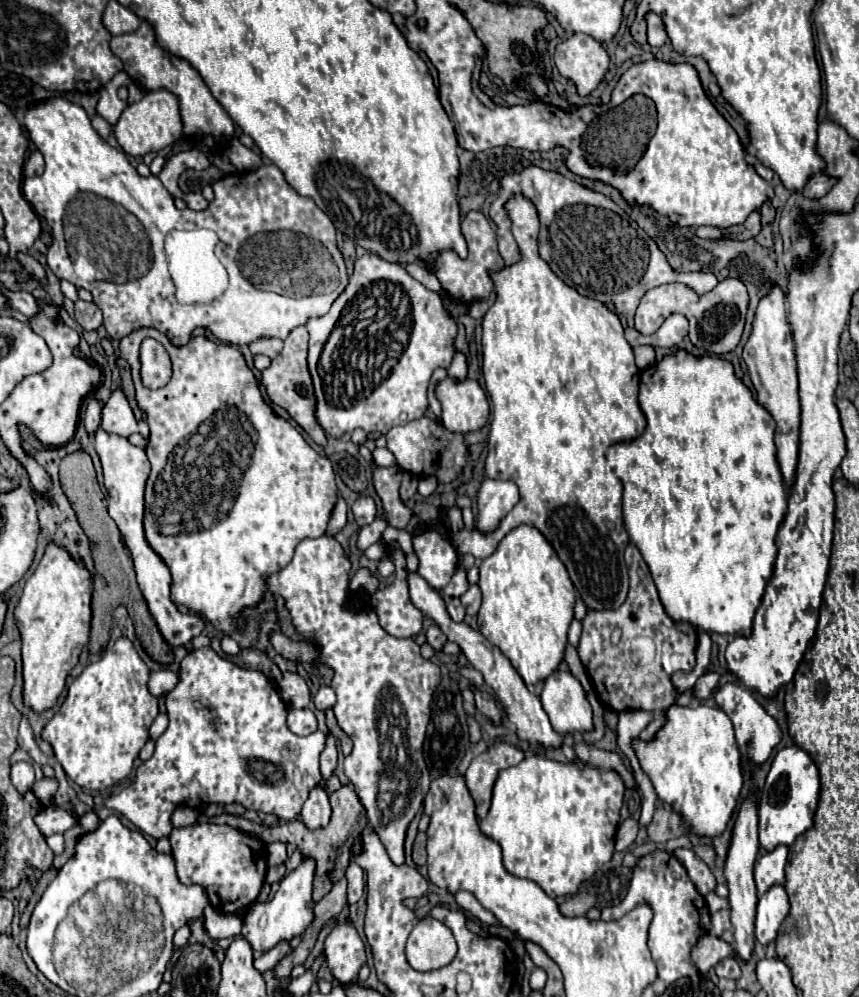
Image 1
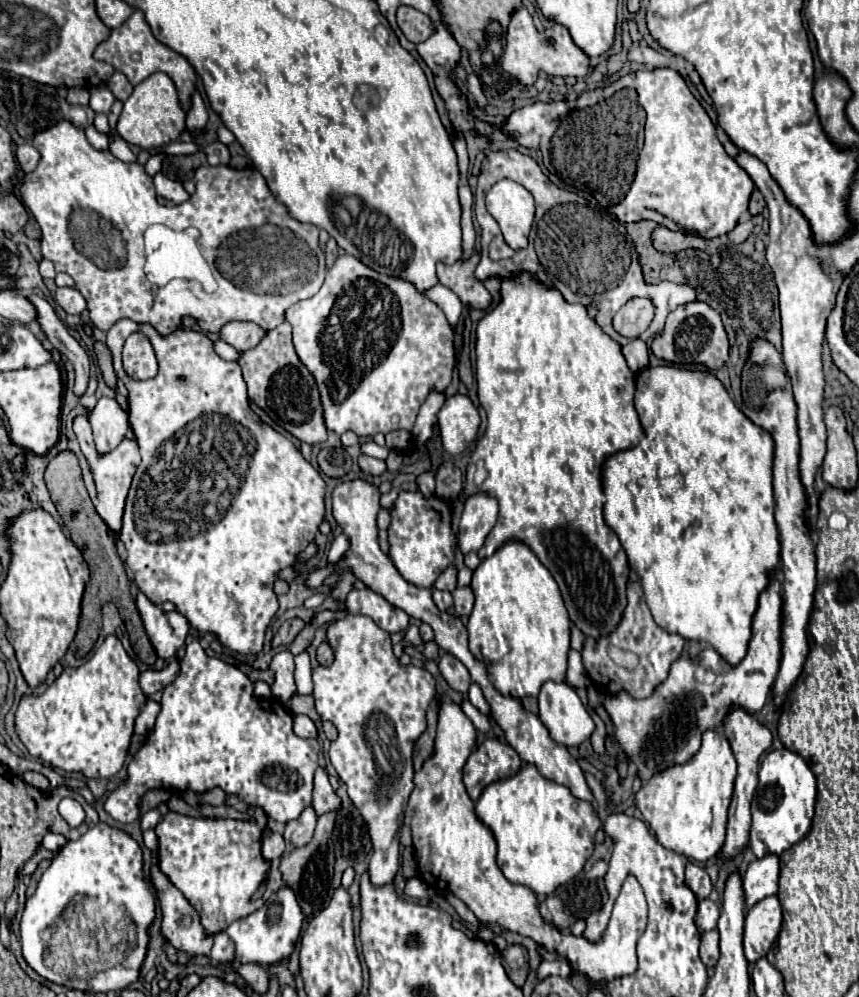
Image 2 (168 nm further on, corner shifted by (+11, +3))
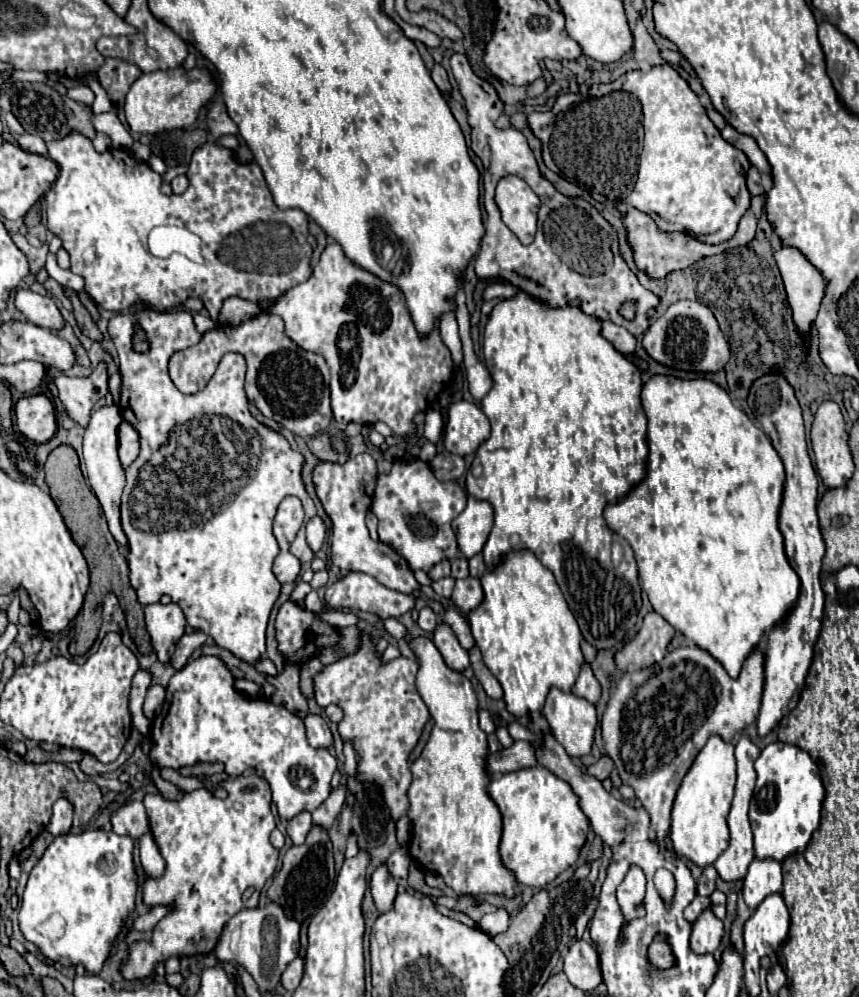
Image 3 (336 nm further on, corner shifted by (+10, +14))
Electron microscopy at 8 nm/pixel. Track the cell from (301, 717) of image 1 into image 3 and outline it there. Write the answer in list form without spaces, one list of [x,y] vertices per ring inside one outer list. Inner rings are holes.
[[[308,713],[304,717],[304,725],[306,725],[306,735],[308,735],[310,745],[314,745],[314,747],[330,747],[332,745],[332,733],[320,715]]]

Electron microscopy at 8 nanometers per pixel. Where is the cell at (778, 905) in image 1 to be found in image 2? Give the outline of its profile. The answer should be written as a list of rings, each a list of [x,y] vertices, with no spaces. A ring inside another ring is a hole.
[[[769,896],[761,902],[757,902],[753,908],[749,908],[745,916],[745,936],[743,936],[743,946],[745,946],[745,958],[749,964],[755,964],[757,960],[765,958],[773,942],[777,940],[781,932],[781,904],[777,896]]]

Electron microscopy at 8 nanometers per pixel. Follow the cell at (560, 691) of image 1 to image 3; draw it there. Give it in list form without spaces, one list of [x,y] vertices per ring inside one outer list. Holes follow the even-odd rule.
[[[552,687],[546,697],[544,715],[556,741],[570,757],[584,757],[590,753],[598,723],[596,707],[590,701]]]

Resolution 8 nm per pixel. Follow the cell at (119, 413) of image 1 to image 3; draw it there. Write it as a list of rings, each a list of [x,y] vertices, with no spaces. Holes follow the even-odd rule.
[[[104,405],[100,409],[96,409],[92,413],[90,425],[84,433],[84,461],[86,461],[86,469],[88,469],[88,481],[90,487],[94,491],[94,495],[98,497],[104,515],[108,519],[108,527],[110,533],[114,535],[114,539],[118,541],[118,545],[122,547],[122,551],[126,553],[126,535],[122,533],[120,527],[120,497],[122,497],[122,489],[124,489],[124,469],[120,467],[118,461],[118,425],[122,423],[122,413],[116,405]]]

